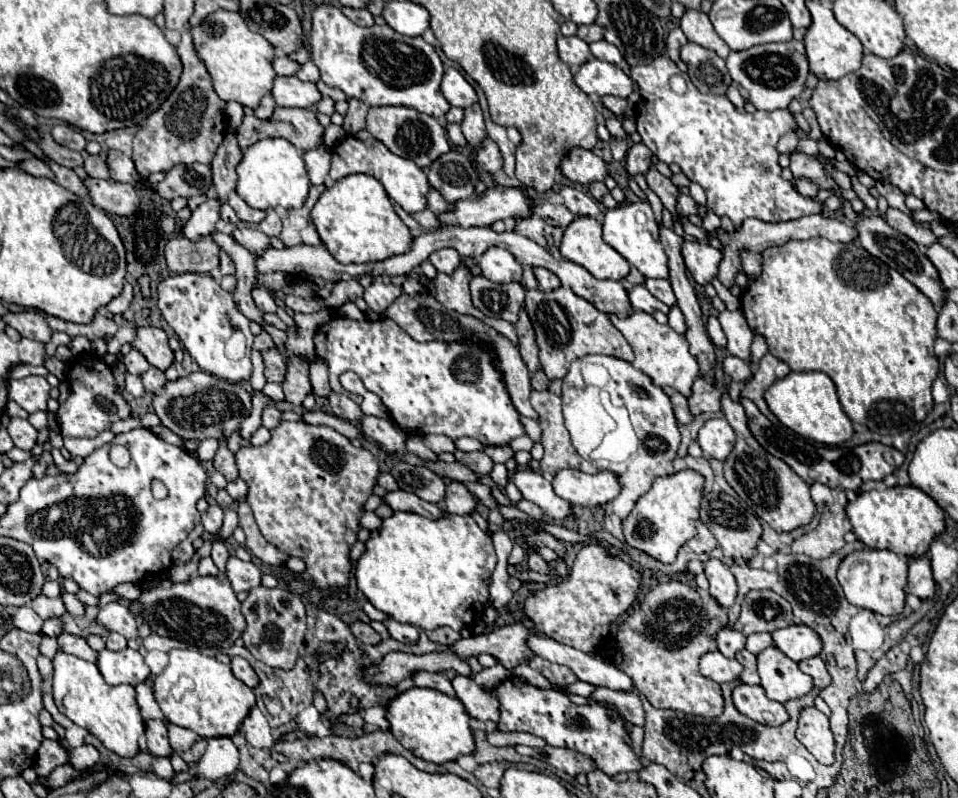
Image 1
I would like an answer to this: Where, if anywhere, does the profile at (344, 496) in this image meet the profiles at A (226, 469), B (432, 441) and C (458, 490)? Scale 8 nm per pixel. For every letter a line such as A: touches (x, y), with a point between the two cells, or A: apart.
A: touches (236, 466)
B: apart
C: apart

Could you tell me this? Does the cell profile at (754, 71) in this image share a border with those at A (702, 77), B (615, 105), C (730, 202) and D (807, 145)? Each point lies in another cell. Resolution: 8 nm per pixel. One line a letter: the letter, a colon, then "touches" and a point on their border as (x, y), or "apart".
A: touches (728, 70)
B: apart
C: touches (771, 110)
D: apart

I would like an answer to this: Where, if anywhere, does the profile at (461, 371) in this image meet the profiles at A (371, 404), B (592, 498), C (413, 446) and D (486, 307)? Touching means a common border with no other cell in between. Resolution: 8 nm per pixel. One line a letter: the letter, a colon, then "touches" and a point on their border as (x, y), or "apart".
A: touches (382, 402)
B: apart
C: touches (414, 435)
D: apart

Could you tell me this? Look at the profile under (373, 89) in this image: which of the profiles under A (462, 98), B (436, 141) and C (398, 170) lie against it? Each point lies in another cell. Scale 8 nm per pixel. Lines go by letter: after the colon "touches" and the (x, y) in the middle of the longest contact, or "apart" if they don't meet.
A: touches (442, 92)
B: touches (408, 107)
C: apart

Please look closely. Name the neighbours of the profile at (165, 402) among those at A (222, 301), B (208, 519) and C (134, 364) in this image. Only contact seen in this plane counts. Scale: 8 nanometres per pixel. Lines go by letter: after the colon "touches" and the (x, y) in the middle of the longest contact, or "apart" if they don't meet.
A: touches (219, 377)
B: apart
C: apart

